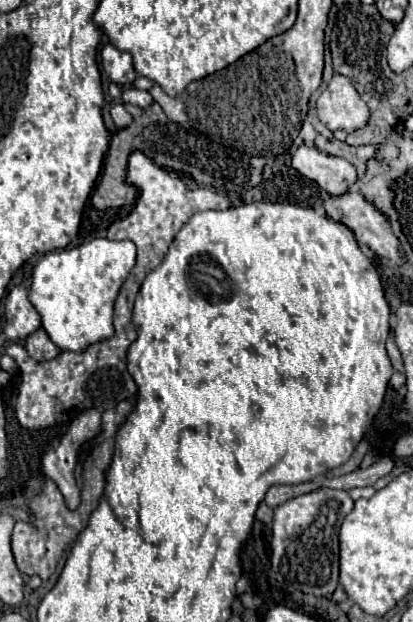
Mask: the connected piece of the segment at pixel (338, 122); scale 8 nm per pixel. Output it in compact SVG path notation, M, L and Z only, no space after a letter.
M334 73L328 87L318 97L316 111L330 131L342 129L346 133L362 129L370 117L368 107L354 89L352 81L338 73Z

